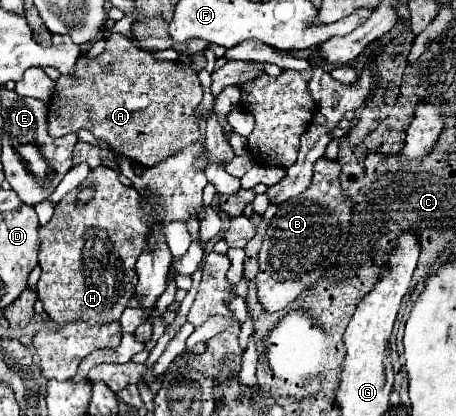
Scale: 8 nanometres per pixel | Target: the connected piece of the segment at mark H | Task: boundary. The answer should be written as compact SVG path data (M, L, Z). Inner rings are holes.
M94 168L90 176L76 190L68 192L58 204L52 220L46 226L40 226L40 280L38 280L38 298L44 304L48 316L58 324L84 320L90 326L110 324L120 320L122 312L128 306L128 300L134 296L136 288L136 260L143 252L148 252L148 226L150 212L142 204L140 192L130 186L124 186L118 180L118 174L112 168ZM84 186L94 188L94 196L86 204L78 204L78 194Z

